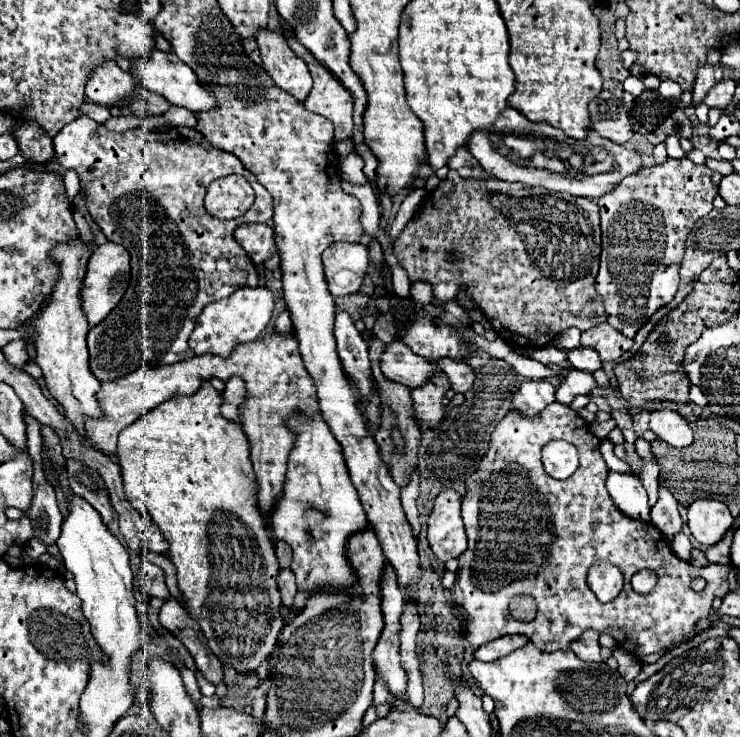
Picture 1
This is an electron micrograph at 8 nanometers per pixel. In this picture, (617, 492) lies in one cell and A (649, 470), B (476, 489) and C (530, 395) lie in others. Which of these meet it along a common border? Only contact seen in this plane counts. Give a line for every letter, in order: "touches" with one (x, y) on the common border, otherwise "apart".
A: touches (644, 490)
B: touches (619, 507)
C: apart

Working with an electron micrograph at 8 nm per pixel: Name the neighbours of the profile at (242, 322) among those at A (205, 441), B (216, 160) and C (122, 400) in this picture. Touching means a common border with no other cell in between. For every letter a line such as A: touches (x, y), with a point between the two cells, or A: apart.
A: apart
B: touches (208, 305)
C: touches (232, 351)

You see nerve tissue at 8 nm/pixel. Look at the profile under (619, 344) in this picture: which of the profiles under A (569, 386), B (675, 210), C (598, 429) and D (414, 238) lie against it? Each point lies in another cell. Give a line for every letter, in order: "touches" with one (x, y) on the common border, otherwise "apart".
A: apart
B: touches (618, 330)
C: apart
D: touches (594, 326)

